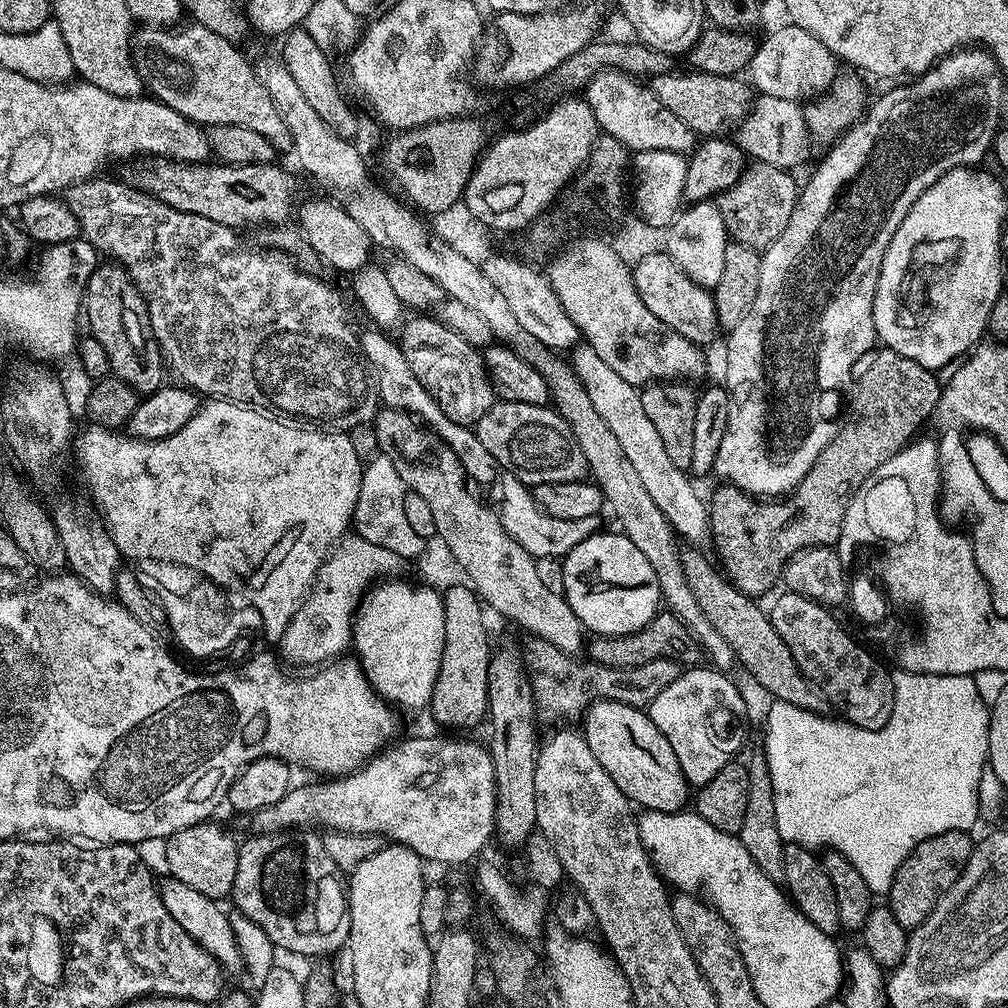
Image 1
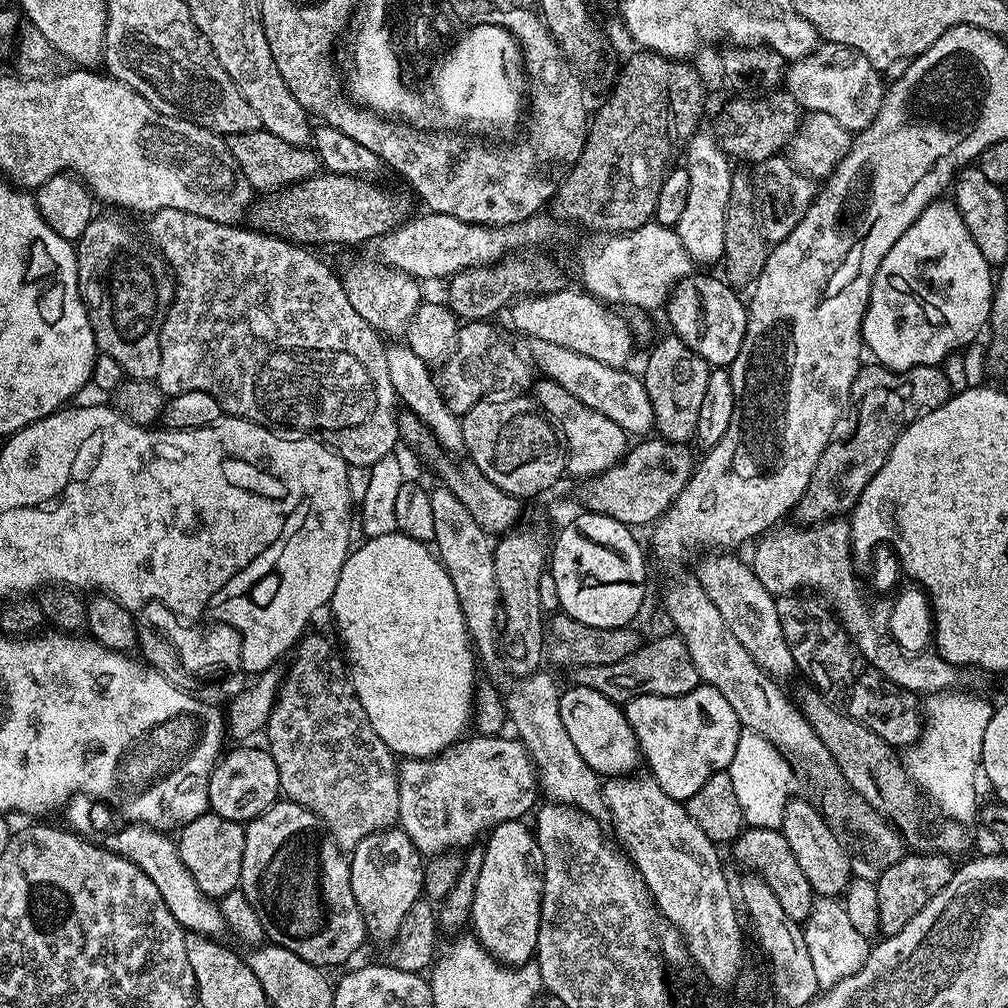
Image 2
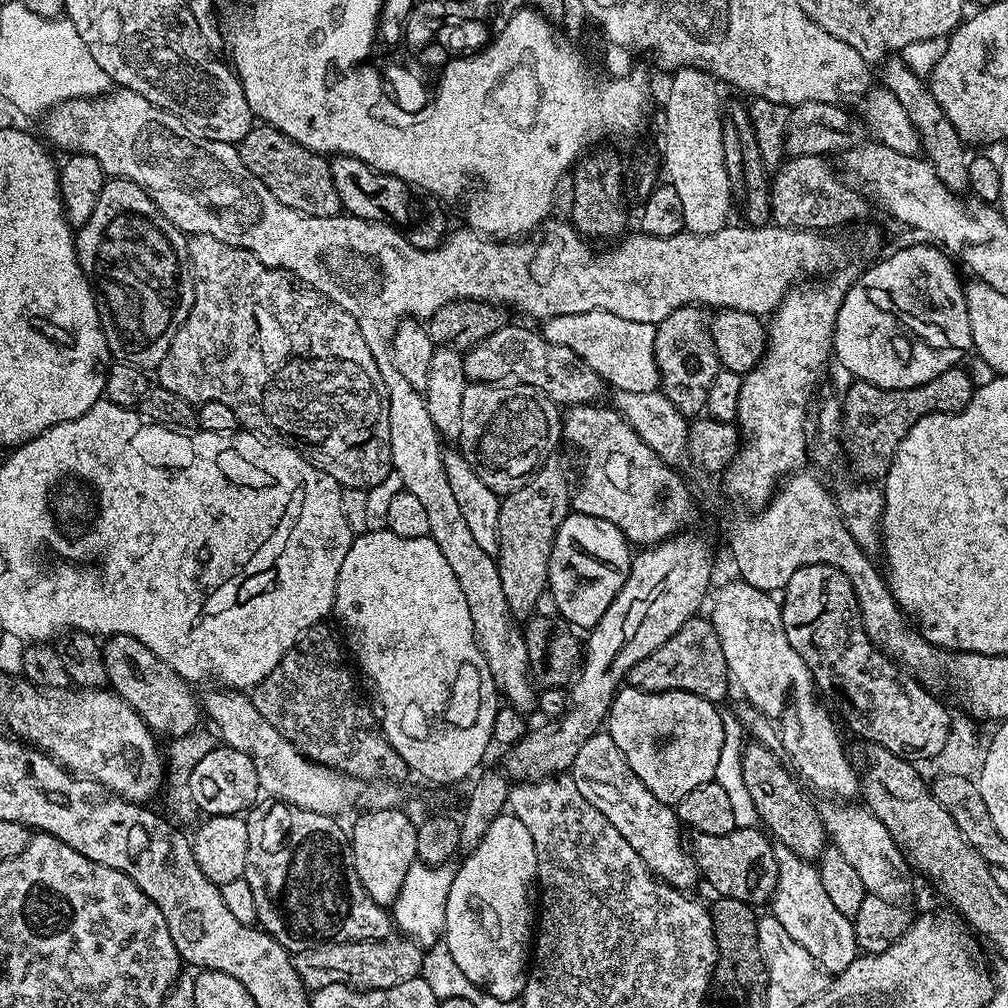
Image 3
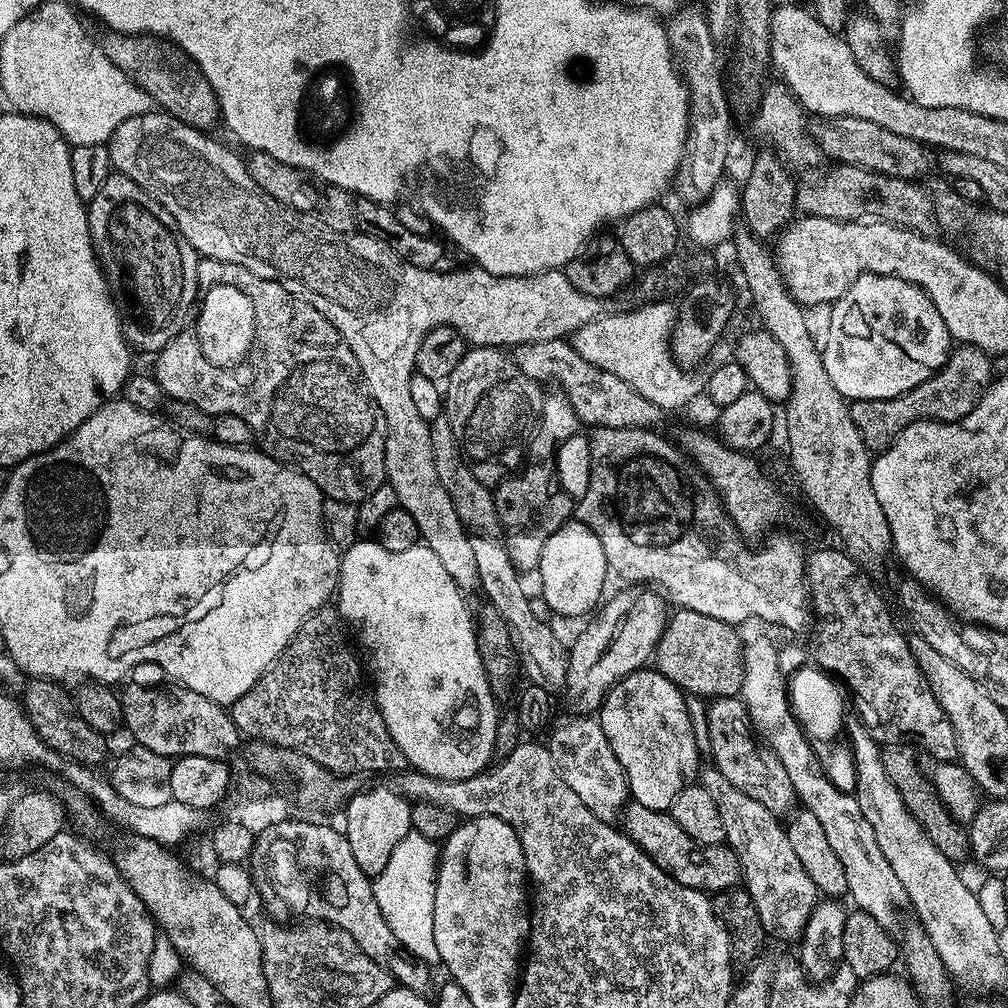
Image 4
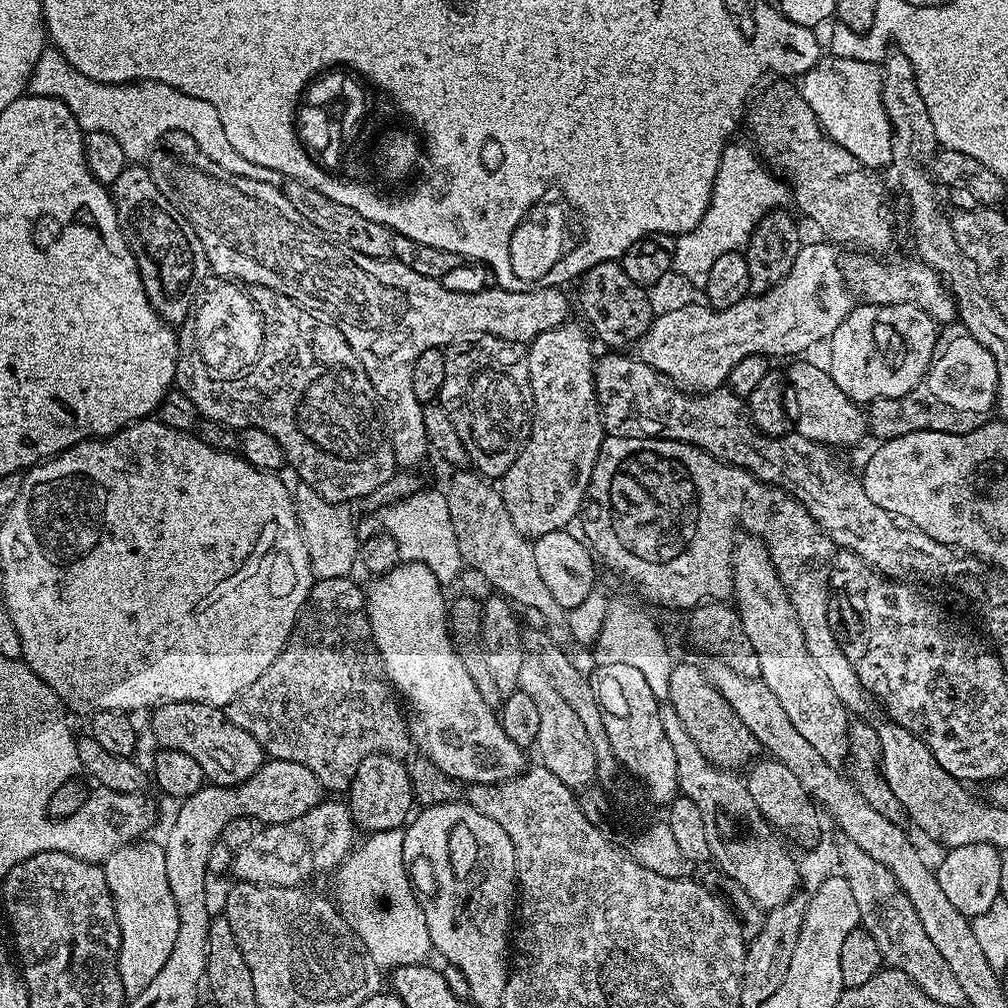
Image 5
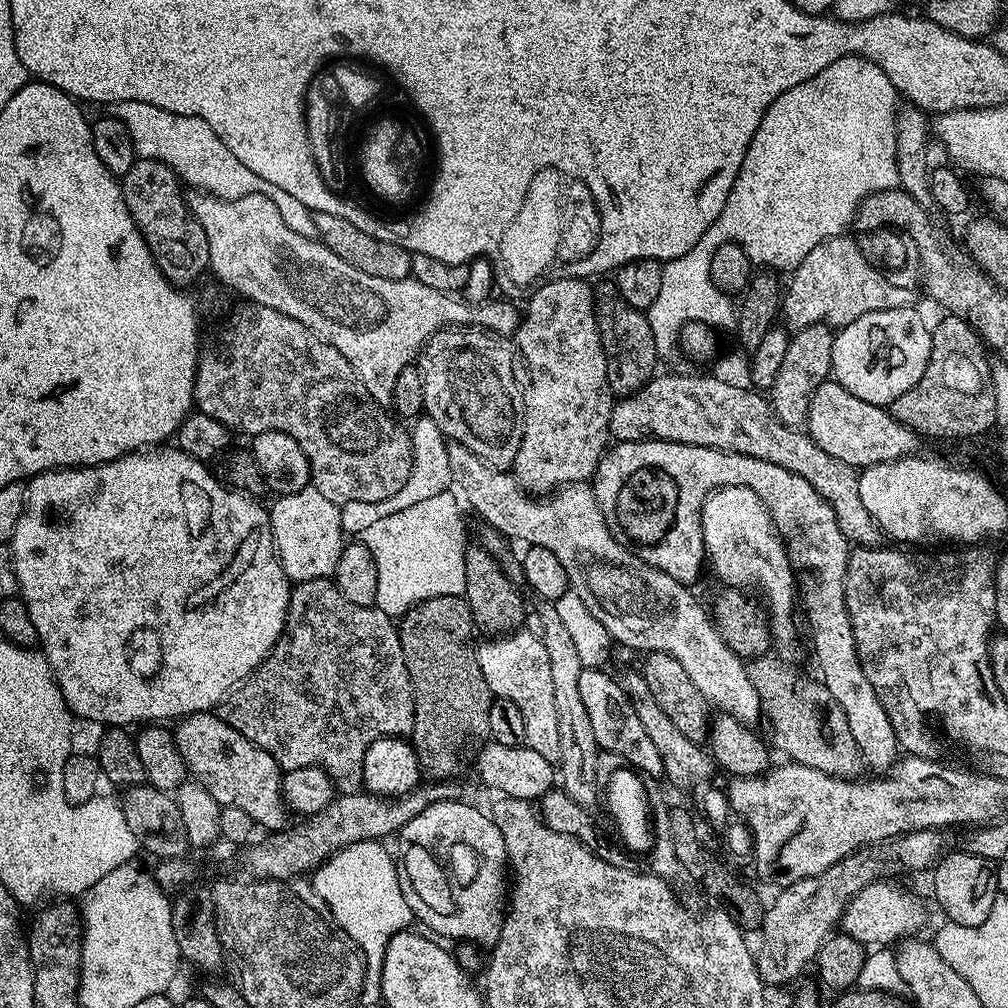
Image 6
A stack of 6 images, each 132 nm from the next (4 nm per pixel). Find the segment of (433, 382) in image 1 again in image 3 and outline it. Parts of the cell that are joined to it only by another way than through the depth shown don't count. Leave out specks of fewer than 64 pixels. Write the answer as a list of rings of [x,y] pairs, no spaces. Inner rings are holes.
[[[509,322],[504,327],[494,330],[490,338],[478,342],[473,348],[463,353],[464,373],[468,375],[469,381],[478,384],[504,384],[515,382],[518,384],[529,384],[537,388],[542,394],[546,394],[558,406],[571,406],[574,404],[595,404],[601,398],[600,395],[606,391],[604,380],[574,350],[566,350],[566,346],[554,346],[554,342],[545,340],[539,331],[532,328],[519,328],[515,322]]]

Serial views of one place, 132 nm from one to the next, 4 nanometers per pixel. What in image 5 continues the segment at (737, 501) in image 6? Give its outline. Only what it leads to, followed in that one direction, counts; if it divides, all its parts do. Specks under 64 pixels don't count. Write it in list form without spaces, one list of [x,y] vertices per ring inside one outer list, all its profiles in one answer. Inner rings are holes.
[[[755,538],[737,539],[732,550],[732,596],[736,613],[742,618],[742,630],[758,654],[760,679],[770,686],[777,696],[782,710],[786,710],[798,734],[826,758],[831,768],[843,769],[850,756],[850,713],[834,694],[830,682],[818,670],[806,642],[802,638],[802,626],[786,594],[774,566],[770,562],[764,543]]]

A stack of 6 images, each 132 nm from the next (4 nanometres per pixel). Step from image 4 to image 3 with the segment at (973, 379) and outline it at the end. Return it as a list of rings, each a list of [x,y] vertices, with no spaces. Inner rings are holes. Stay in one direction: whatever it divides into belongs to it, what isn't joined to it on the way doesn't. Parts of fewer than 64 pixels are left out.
[[[959,366],[947,368],[938,378],[930,378],[922,386],[913,388],[879,388],[868,384],[864,380],[856,380],[848,388],[848,393],[842,396],[842,419],[840,421],[840,432],[842,433],[842,452],[848,455],[848,464],[857,472],[859,479],[864,482],[880,482],[888,475],[894,454],[906,438],[906,434],[924,416],[935,412],[960,412],[972,397],[974,383],[963,372]]]

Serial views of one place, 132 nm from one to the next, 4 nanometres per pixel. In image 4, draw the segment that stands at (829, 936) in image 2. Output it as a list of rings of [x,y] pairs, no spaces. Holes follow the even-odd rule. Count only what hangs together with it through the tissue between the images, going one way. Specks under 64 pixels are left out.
[[[714,766],[706,768],[699,773],[699,783],[708,787],[710,798],[714,798],[718,806],[718,814],[722,814],[724,839],[738,858],[743,887],[747,888],[750,898],[754,898],[754,906],[758,909],[758,918],[762,918],[765,933],[769,937],[781,936],[784,940],[795,941],[804,935],[806,922],[818,903],[818,893],[814,882],[810,882],[810,874],[802,870],[802,862],[798,862],[790,846],[787,827],[782,823],[781,817],[766,810],[762,802],[754,802],[754,798],[750,798],[750,794],[742,794],[738,786],[730,786],[730,782],[726,782],[726,778],[722,778],[722,774]]]

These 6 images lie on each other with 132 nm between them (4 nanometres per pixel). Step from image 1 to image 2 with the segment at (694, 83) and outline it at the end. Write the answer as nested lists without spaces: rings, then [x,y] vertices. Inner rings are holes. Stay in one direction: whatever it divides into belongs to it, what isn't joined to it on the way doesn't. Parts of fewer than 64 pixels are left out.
[[[786,90],[773,91],[771,96],[772,100],[732,100],[725,106],[720,116],[718,139],[722,151],[733,161],[755,166],[766,158],[781,155],[792,143],[792,137],[800,128],[801,106]]]

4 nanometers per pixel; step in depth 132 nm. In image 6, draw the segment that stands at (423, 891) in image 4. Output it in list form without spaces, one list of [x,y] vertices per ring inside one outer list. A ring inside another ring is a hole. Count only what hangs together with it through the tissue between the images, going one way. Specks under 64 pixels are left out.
[[[378,840],[358,842],[343,848],[325,860],[311,873],[312,889],[328,904],[332,919],[336,921],[349,940],[357,945],[364,958],[364,967],[369,973],[379,973],[386,946],[413,923],[414,917],[400,885],[401,873],[397,861],[384,849]]]

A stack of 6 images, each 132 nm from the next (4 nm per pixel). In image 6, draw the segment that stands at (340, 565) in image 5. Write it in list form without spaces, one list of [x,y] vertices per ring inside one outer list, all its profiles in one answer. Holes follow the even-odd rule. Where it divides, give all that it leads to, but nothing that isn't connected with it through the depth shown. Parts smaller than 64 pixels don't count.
[[[309,484],[294,494],[279,496],[269,509],[273,544],[277,556],[288,578],[295,583],[302,581],[322,580],[333,577],[338,566],[338,559],[346,543],[346,533],[342,530],[341,510],[338,504],[323,497],[317,488]]]

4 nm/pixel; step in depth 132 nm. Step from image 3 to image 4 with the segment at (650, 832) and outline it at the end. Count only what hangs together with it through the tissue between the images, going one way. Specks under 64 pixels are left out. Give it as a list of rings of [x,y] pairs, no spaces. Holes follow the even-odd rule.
[[[572,719],[576,720],[564,720],[551,729],[552,737],[546,740],[546,746],[566,786],[570,786],[570,790],[574,790],[574,794],[578,794],[578,798],[582,798],[584,805],[600,820],[615,821],[615,816],[617,819],[621,815],[624,805],[630,800],[626,774],[618,758],[614,758],[610,742],[606,742],[606,734],[599,719]]]

